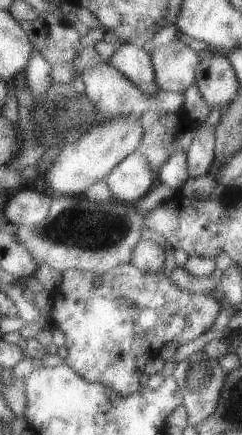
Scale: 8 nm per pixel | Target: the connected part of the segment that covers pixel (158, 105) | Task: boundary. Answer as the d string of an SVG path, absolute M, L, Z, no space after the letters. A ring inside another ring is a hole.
M101 61L93 69L83 70L81 77L87 98L92 102L100 117L105 120L119 117L119 114L142 115L144 112L149 111L173 113L184 108L185 96L183 96L183 93L160 90L157 97L152 97L152 94L146 93L142 88L139 88L136 83L127 78L126 74L123 74L108 62Z

